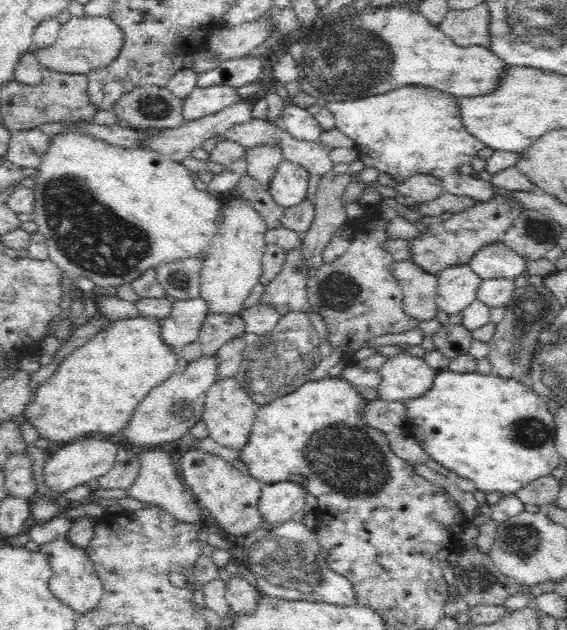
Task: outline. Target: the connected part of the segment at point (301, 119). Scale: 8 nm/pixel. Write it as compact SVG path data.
M290 103L282 110L283 129L295 139L301 141L318 141L322 127L305 108L299 108Z

